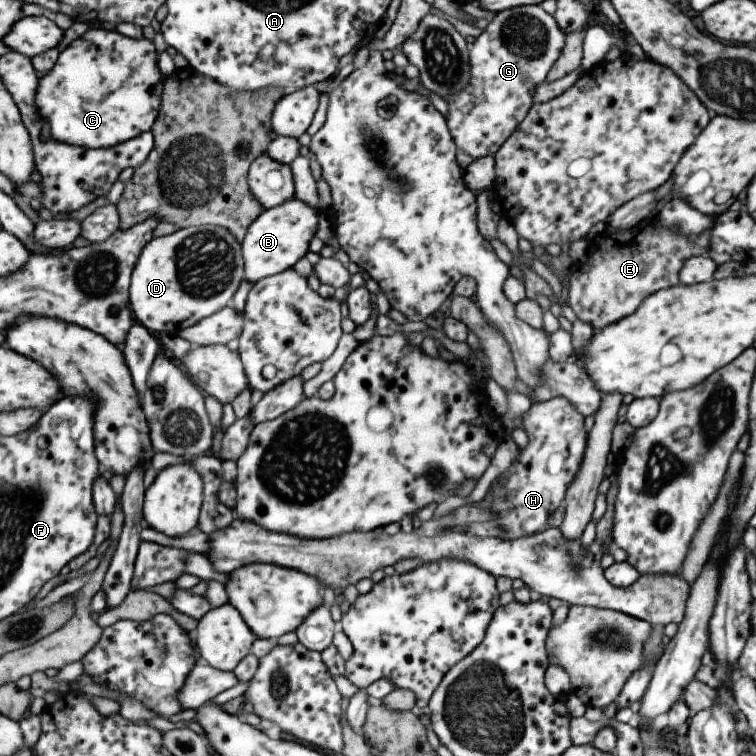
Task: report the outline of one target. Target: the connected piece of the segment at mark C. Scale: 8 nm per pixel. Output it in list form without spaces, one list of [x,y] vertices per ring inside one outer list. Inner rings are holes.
[[[88,29],[59,54],[54,68],[38,79],[36,110],[50,124],[56,140],[84,148],[112,148],[150,131],[160,110],[164,76],[159,69],[154,42],[146,37],[134,40],[118,31]]]

